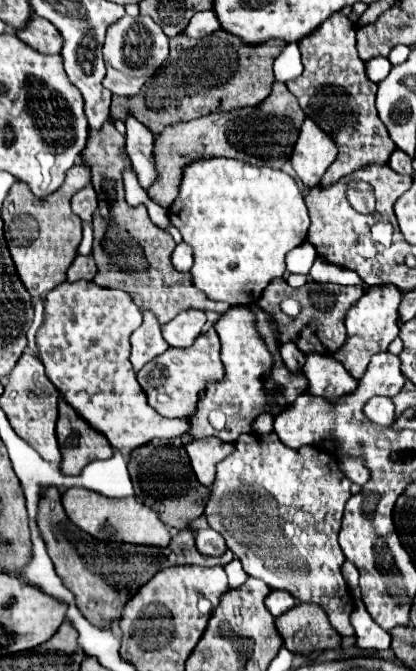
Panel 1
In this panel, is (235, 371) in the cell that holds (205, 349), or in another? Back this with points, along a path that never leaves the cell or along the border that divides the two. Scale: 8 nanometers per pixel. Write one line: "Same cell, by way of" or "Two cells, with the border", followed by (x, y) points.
Two cells, with the border (208, 386), (211, 383), (221, 382), (223, 375), (225, 375), (225, 368), (221, 359), (220, 337), (214, 325)

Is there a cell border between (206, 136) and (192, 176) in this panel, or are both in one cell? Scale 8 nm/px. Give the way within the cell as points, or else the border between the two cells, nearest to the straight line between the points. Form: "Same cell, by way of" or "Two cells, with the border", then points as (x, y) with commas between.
Two cells, with the border (167, 209), (178, 197), (182, 170), (192, 162), (201, 161), (204, 158), (226, 157), (243, 160), (254, 166), (279, 169)

